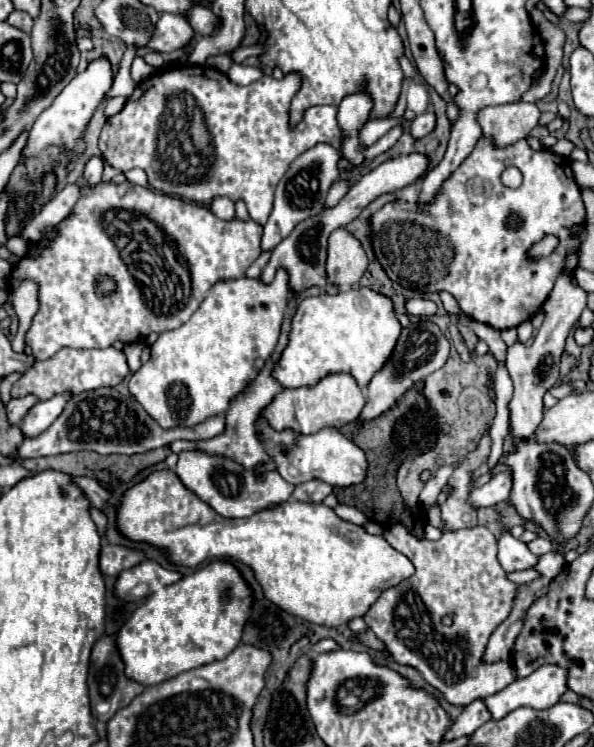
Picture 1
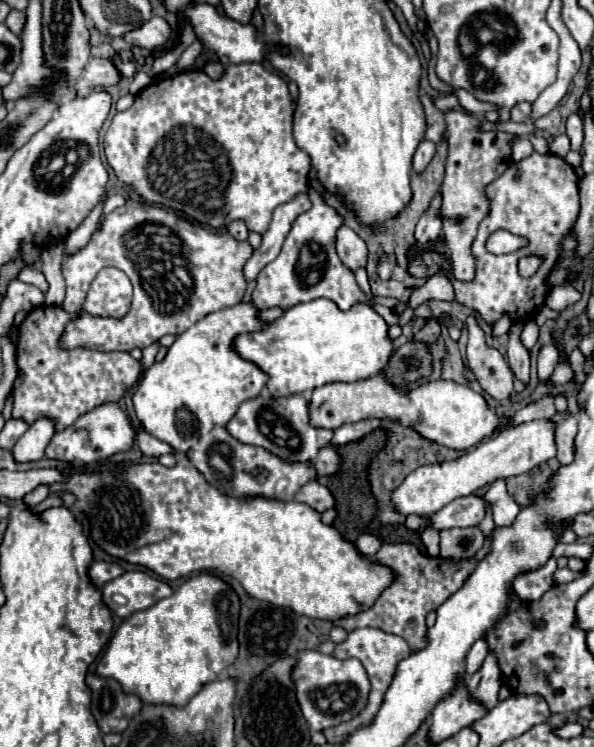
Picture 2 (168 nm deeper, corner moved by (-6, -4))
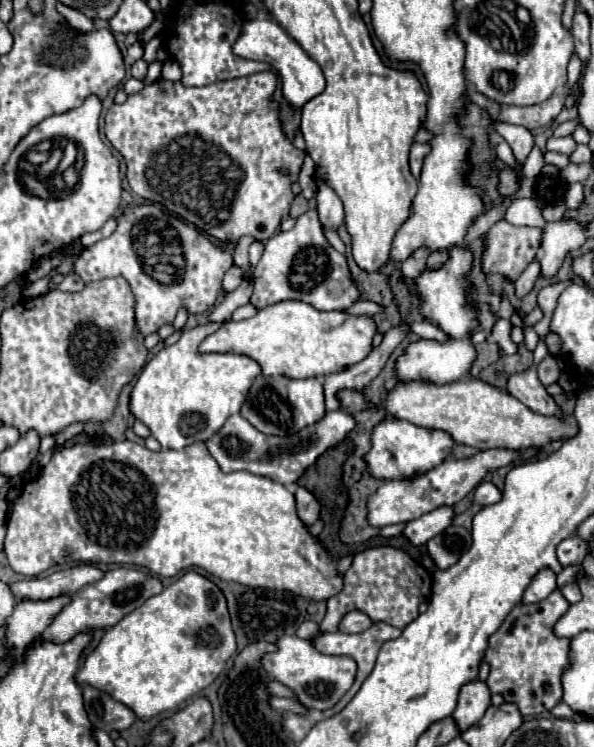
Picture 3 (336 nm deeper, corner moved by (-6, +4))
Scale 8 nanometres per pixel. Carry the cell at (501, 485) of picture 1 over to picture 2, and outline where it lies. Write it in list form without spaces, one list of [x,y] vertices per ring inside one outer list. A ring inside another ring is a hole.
[[[465,496],[465,500],[453,500],[439,512],[435,512],[429,522],[435,530],[449,530],[449,528],[469,528],[477,526],[485,516],[485,500],[479,496]]]

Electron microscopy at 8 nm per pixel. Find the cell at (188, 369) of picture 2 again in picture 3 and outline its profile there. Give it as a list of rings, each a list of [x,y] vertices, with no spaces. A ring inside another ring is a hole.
[[[205,322],[183,330],[173,346],[163,348],[145,364],[131,390],[131,412],[149,426],[151,436],[157,438],[163,448],[181,450],[213,436],[231,414],[239,412],[253,380],[261,374],[261,366],[247,356],[199,352],[203,338],[219,326],[221,322]]]

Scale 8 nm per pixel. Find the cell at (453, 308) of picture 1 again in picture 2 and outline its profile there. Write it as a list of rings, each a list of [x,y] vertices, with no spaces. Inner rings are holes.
[[[439,270],[433,276],[429,276],[429,280],[409,298],[409,302],[393,307],[392,311],[400,314],[407,307],[415,308],[431,298],[437,298],[437,300],[453,300],[455,298],[453,284],[449,280],[449,270]]]

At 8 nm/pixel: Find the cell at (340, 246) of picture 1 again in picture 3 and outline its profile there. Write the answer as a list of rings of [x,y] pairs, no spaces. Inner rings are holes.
[[[319,182],[319,190],[317,190],[315,198],[317,198],[317,210],[319,210],[321,224],[329,230],[337,230],[345,220],[343,204],[341,204],[339,196],[325,182]]]

